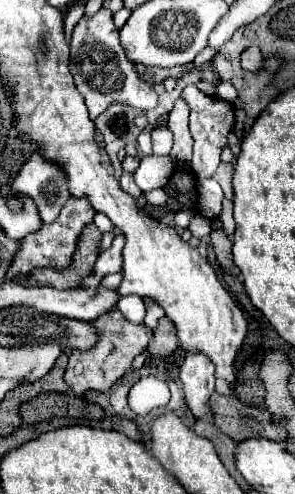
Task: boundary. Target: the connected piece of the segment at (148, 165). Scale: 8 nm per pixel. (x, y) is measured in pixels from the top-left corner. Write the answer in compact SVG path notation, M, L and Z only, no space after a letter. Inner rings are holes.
M157 155L143 157L135 171L135 181L141 187L141 191L163 187L163 157Z

